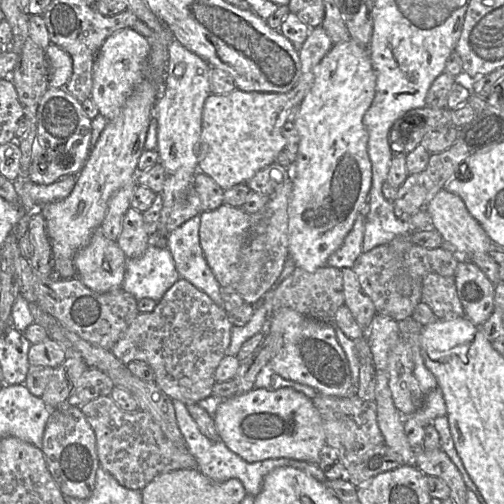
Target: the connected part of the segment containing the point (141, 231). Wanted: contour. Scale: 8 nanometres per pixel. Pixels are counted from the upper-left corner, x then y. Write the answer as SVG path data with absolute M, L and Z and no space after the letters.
M132 206L122 220L121 232L116 240L127 259L141 256L150 244L150 236L144 228L143 214Z

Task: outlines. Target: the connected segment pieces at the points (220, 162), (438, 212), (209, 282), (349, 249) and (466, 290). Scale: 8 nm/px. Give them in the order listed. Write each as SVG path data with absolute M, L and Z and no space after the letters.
M321 27L310 29L305 42L298 49L301 63L301 75L298 83L286 93L246 92L235 89L224 95L210 94L205 100L202 113L201 138L207 144L207 153L198 163L198 172L209 176L223 190L237 184L246 184L259 170L275 161L286 145L282 127L287 122L289 111L299 106L314 82L314 71L334 43Z
M445 189L440 190L426 207L430 214L434 228L439 232L445 242L454 246L462 257L475 254L488 254L490 246L495 244L487 235L481 224L470 214L460 196Z
M197 215L167 237L167 249L174 260L179 277L187 280L204 293L220 309L220 285L211 271L200 246L200 215Z
M359 215L351 231L347 234L342 245L329 256L325 266L338 269L352 268L362 253L362 243L365 233L365 219Z
M462 260L454 276L465 316L481 326L495 309L495 284L470 260Z

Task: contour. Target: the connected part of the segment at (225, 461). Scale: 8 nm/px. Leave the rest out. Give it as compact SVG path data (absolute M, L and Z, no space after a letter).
M173 401L173 405L179 430L185 439L190 453L195 457L197 461L198 470L213 482L221 483L231 478L236 478L241 481L247 494L256 496L262 490L263 480L265 476L275 468L283 466L300 469L323 484L327 480L324 472L318 467L317 464L307 463L304 461L278 458L265 459L258 462L249 463L243 460L239 455L232 452L222 440L213 441L204 436L200 432L197 423L189 414L187 405L180 401Z

